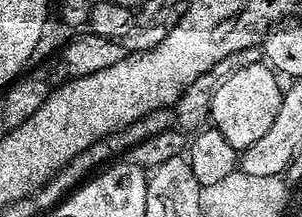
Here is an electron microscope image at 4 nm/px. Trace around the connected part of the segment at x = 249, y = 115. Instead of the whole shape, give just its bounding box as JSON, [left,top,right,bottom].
[210,64,284,151]

